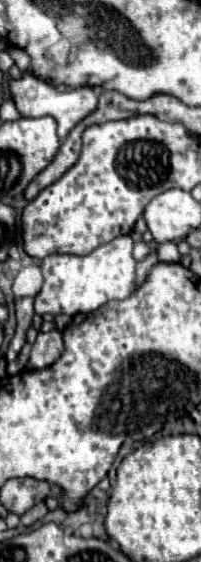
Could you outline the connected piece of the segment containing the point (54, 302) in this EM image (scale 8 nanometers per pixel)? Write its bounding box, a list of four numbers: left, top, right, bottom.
[35,235,135,315]

